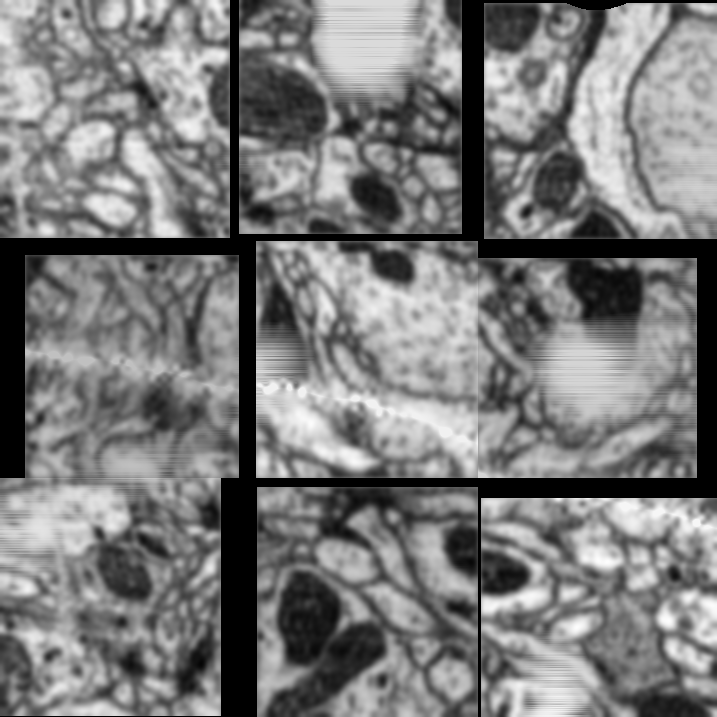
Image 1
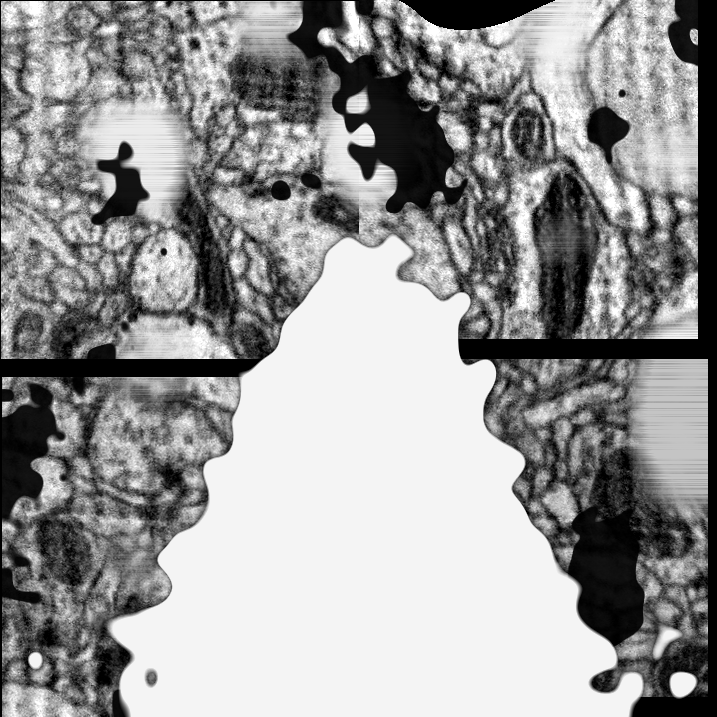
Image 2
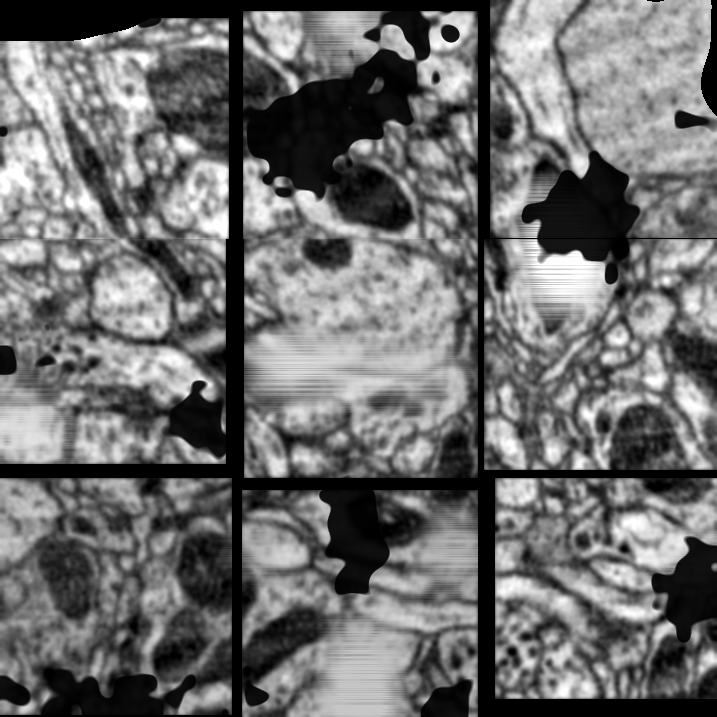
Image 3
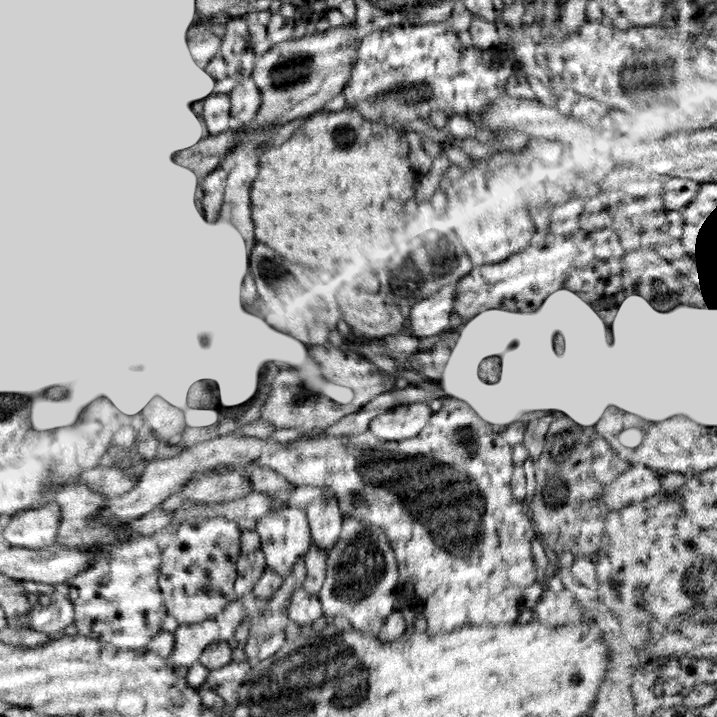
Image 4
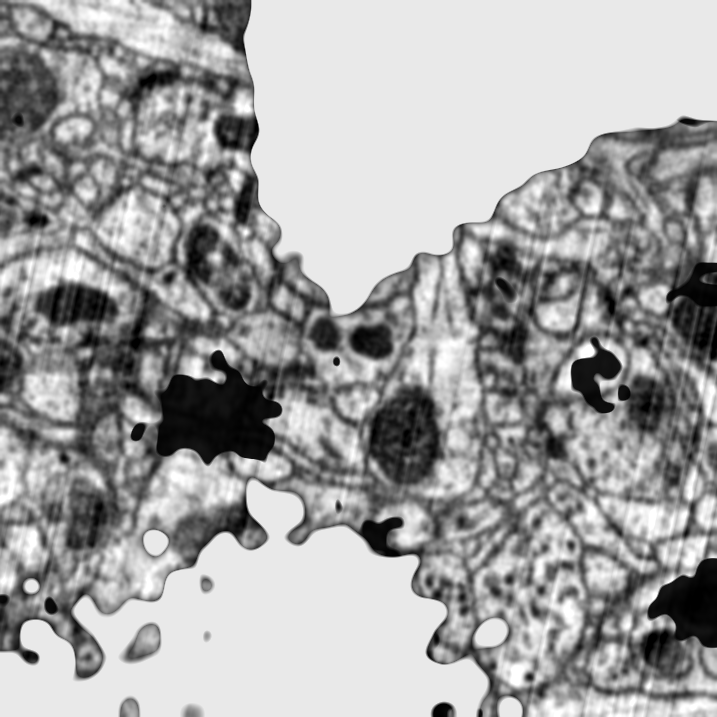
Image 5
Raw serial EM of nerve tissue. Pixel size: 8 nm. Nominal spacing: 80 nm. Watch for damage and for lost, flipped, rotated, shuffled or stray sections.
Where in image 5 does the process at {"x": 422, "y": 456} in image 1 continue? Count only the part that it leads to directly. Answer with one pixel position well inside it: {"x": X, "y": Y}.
{"x": 269, "y": 339}

